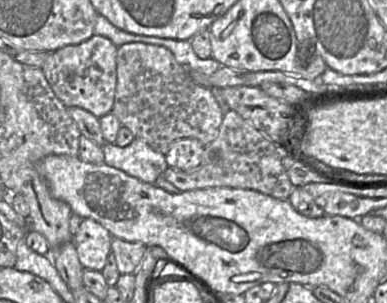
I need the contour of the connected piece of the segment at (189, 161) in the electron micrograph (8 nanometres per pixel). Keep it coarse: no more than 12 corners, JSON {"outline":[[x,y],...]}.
{"outline":[[175,141],[165,154],[170,168],[187,171],[202,161],[205,145]]}

